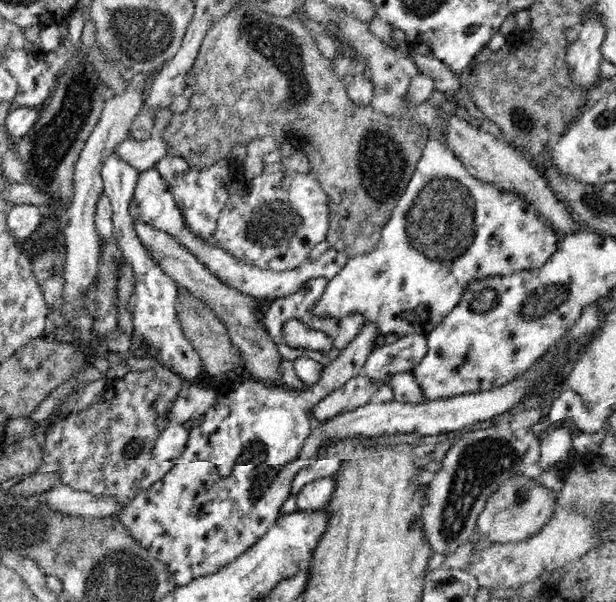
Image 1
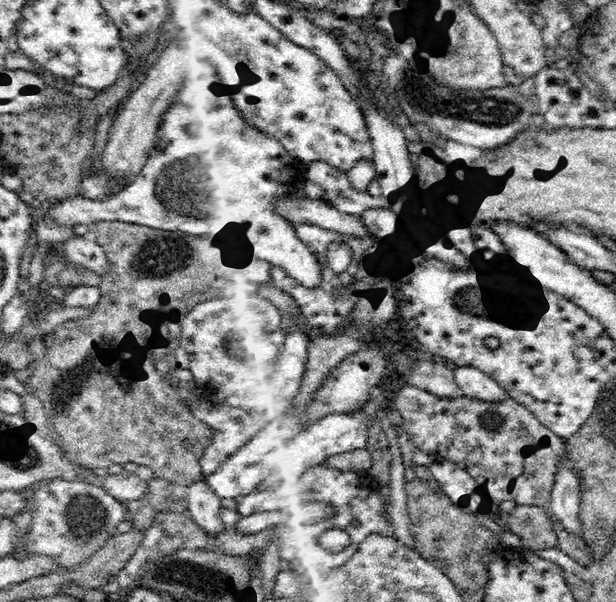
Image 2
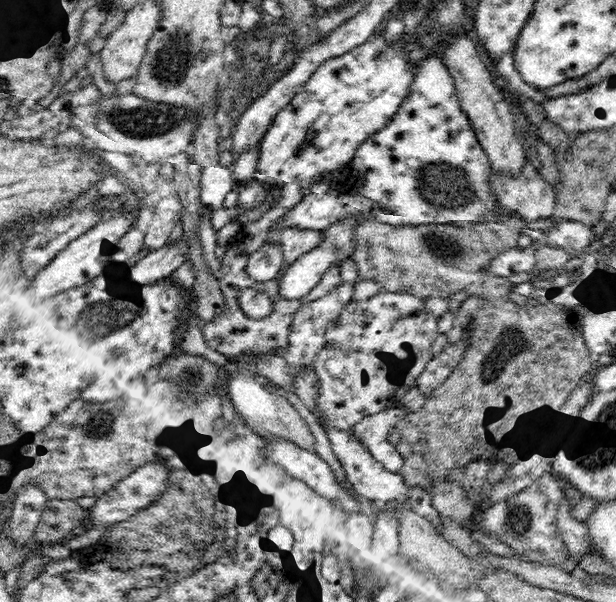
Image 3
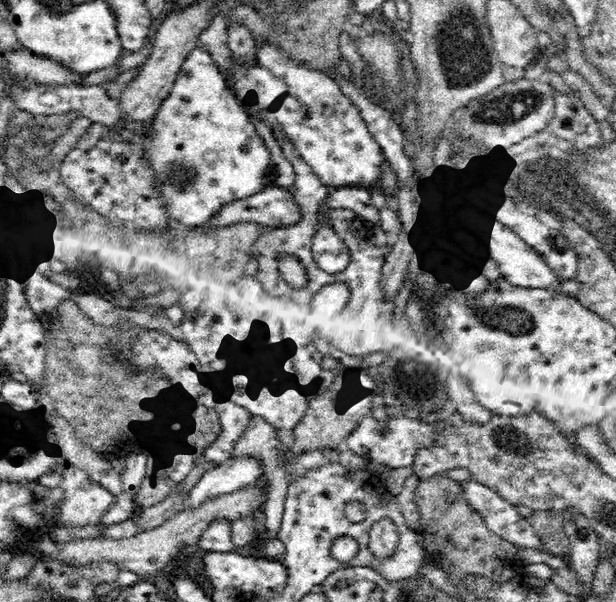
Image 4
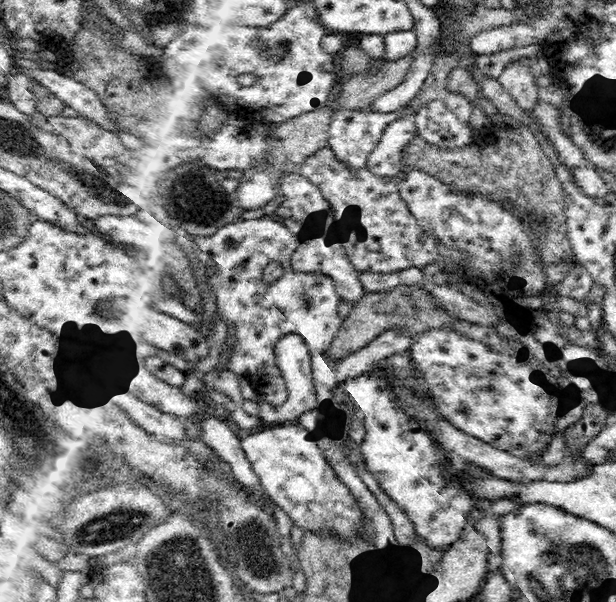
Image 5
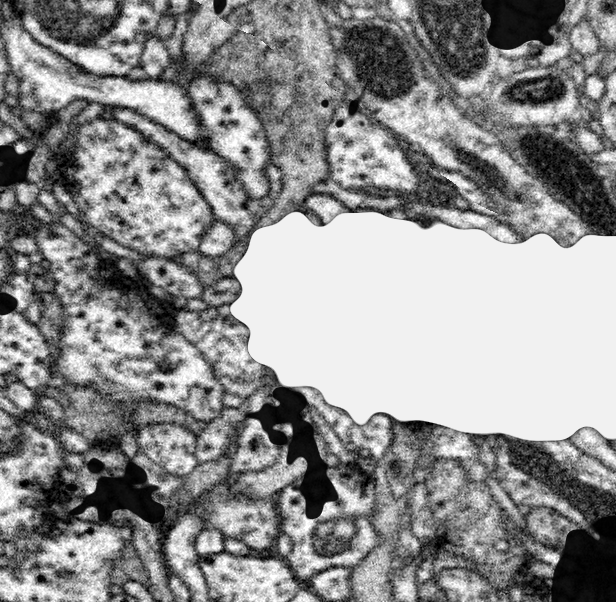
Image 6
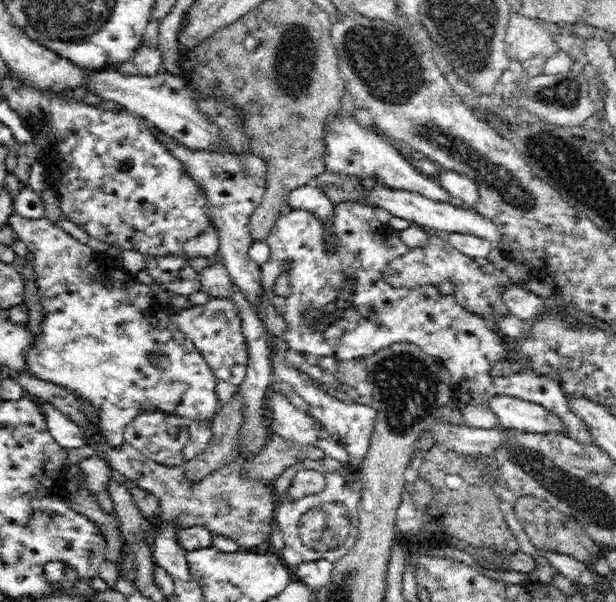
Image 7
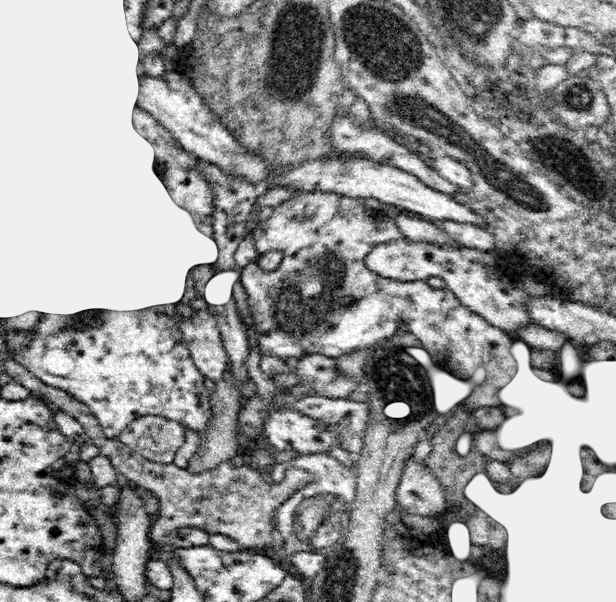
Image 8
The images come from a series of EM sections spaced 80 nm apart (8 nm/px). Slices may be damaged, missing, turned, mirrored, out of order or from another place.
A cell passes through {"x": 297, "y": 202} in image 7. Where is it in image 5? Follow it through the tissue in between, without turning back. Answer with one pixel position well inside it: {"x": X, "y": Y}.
{"x": 293, "y": 361}

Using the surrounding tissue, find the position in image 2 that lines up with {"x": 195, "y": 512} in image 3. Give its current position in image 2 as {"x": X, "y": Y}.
{"x": 424, "y": 511}

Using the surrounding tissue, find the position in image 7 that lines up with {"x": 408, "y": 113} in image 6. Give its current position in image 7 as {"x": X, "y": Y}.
{"x": 417, "y": 119}

